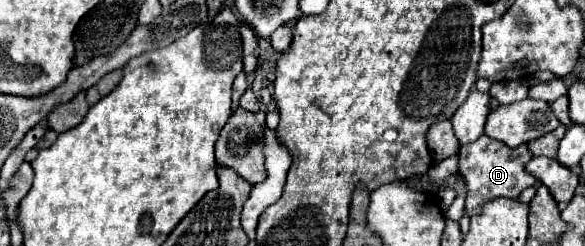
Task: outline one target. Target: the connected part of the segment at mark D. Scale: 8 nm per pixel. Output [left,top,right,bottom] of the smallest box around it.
[459,135,537,215]

